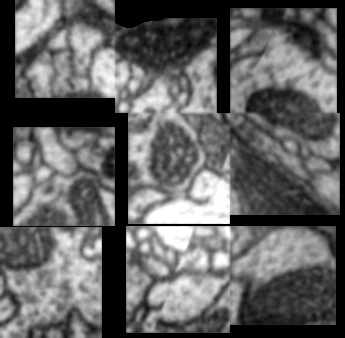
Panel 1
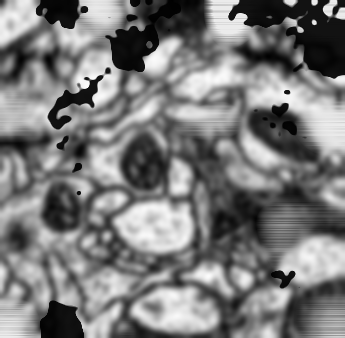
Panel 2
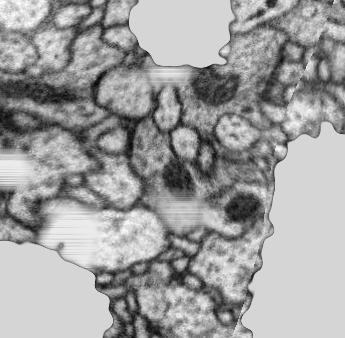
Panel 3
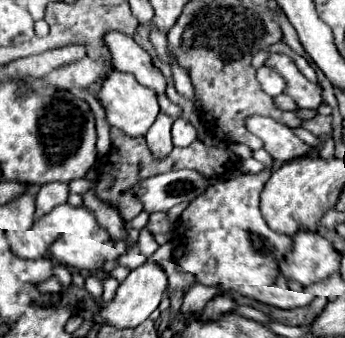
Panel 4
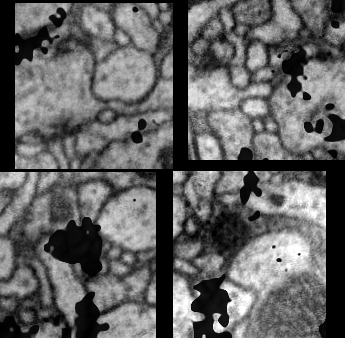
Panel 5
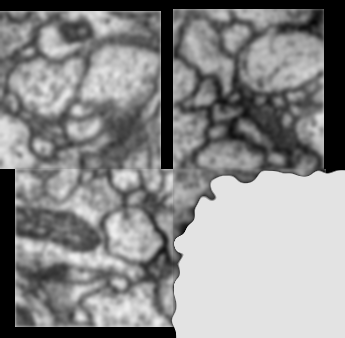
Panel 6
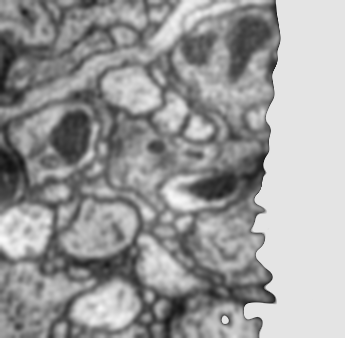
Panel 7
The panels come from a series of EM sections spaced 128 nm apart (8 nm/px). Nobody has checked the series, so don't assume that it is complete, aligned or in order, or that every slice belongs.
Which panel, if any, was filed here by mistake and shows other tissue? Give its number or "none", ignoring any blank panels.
none

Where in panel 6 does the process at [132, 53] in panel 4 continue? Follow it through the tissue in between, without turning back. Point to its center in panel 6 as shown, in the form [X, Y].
[126, 181]

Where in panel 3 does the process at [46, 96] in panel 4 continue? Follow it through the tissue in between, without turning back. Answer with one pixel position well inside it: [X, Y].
[42, 156]

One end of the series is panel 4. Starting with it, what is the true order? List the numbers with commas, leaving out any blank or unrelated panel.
4, 7, 3, 6, 5, 2, 1

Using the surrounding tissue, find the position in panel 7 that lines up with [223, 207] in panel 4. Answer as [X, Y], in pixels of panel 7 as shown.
[240, 216]

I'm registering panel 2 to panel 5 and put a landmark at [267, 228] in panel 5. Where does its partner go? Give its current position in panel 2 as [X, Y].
[313, 221]

